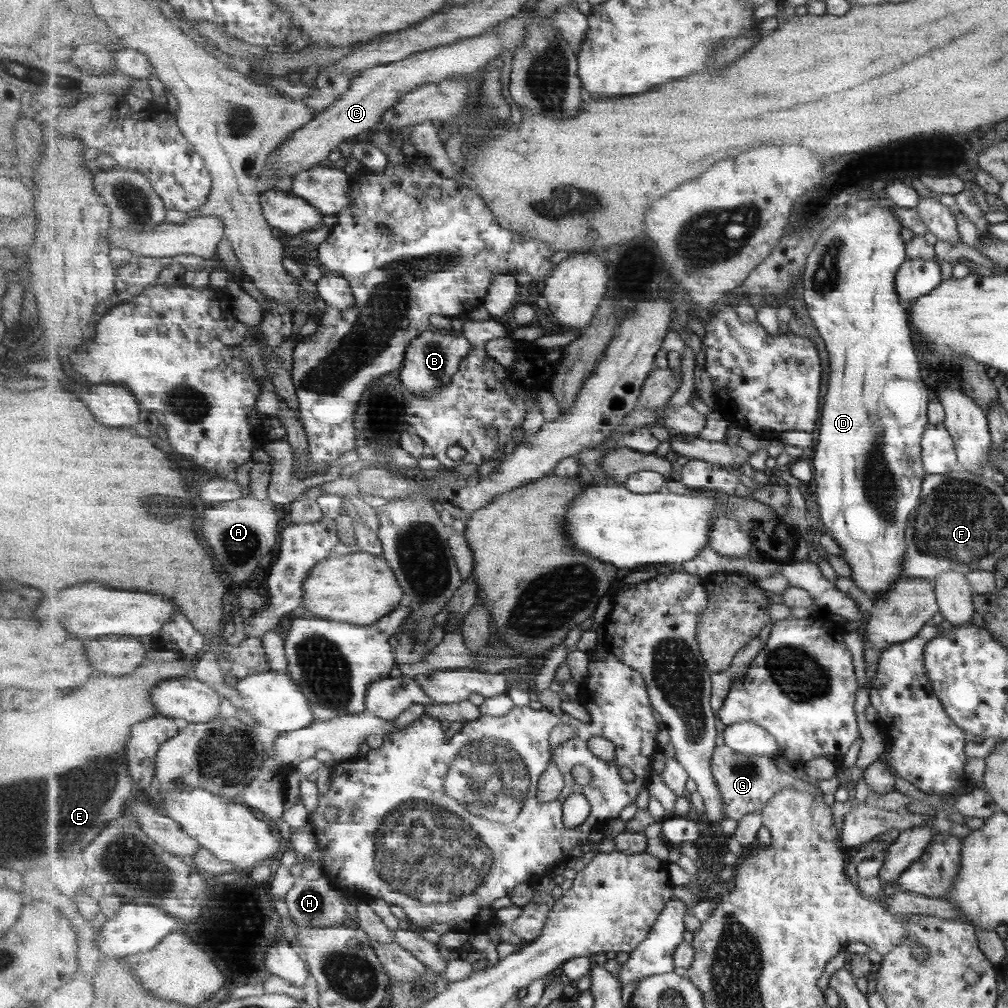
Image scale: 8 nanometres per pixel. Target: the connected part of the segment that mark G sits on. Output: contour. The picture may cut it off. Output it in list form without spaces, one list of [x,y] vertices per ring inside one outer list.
[[[726,743],[715,749],[712,756],[713,775],[722,796],[724,814],[729,820],[740,821],[746,814],[761,813],[771,797],[785,787],[796,787],[796,789],[807,791],[816,795],[821,791],[817,787],[801,780],[799,776],[793,778],[777,768],[775,757],[771,756],[747,756],[737,754]]]

